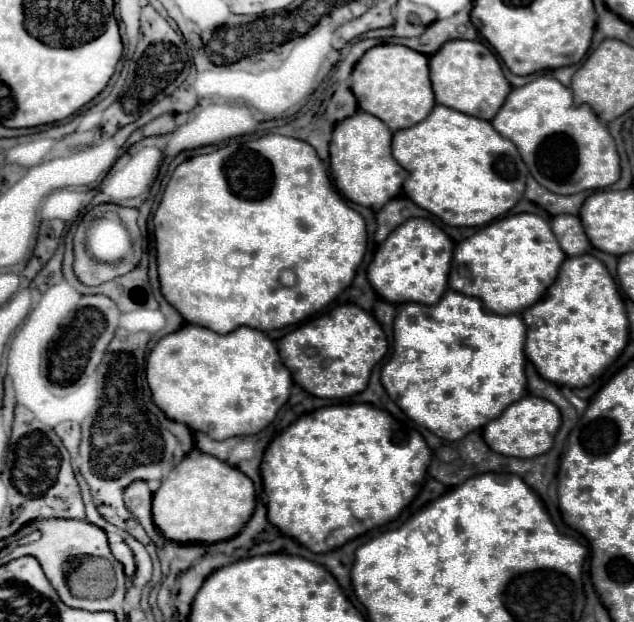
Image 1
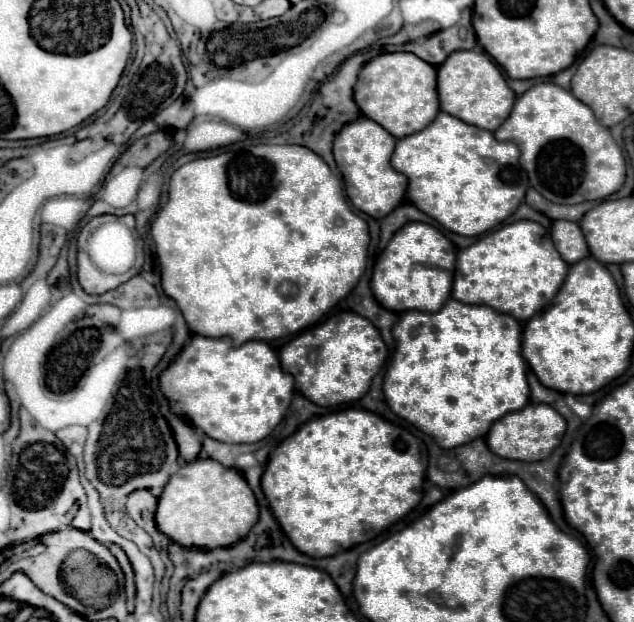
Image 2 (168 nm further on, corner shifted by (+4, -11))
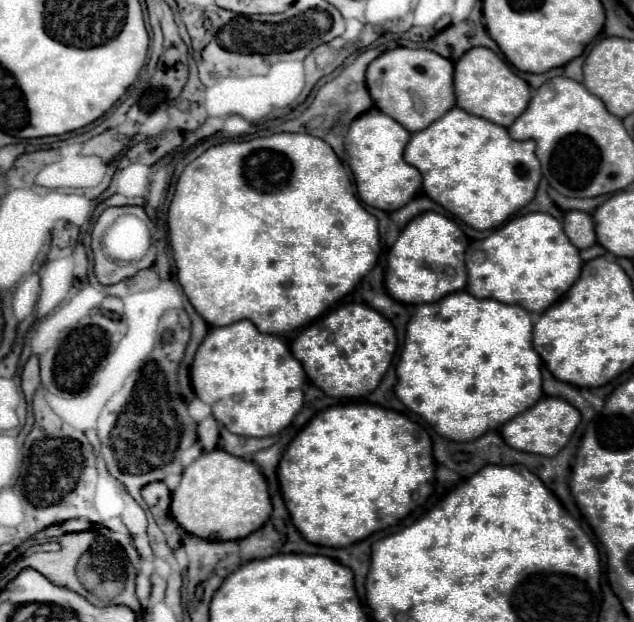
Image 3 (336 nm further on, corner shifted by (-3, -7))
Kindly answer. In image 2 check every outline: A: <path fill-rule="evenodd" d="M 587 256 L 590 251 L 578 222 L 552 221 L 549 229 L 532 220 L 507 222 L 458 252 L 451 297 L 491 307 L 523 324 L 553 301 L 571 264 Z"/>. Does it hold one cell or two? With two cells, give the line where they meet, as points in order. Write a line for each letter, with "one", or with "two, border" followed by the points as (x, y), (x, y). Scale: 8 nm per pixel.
A: two, border (549, 229), (549, 234), (556, 251), (570, 265)

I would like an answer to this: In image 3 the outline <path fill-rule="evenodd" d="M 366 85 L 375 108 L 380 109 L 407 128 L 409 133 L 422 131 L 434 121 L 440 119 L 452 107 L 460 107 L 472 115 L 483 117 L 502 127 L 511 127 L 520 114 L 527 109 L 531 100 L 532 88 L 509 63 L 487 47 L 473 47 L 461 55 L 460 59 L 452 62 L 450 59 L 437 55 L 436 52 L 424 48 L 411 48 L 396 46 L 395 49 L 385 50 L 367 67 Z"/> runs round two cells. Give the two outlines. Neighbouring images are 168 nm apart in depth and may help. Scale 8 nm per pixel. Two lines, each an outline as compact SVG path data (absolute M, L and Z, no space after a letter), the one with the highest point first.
M396 46L385 50L367 67L366 85L375 108L407 128L409 133L422 131L456 106L454 64L424 48Z
M473 47L454 64L456 106L502 127L511 127L527 109L532 88L509 63L487 47Z

